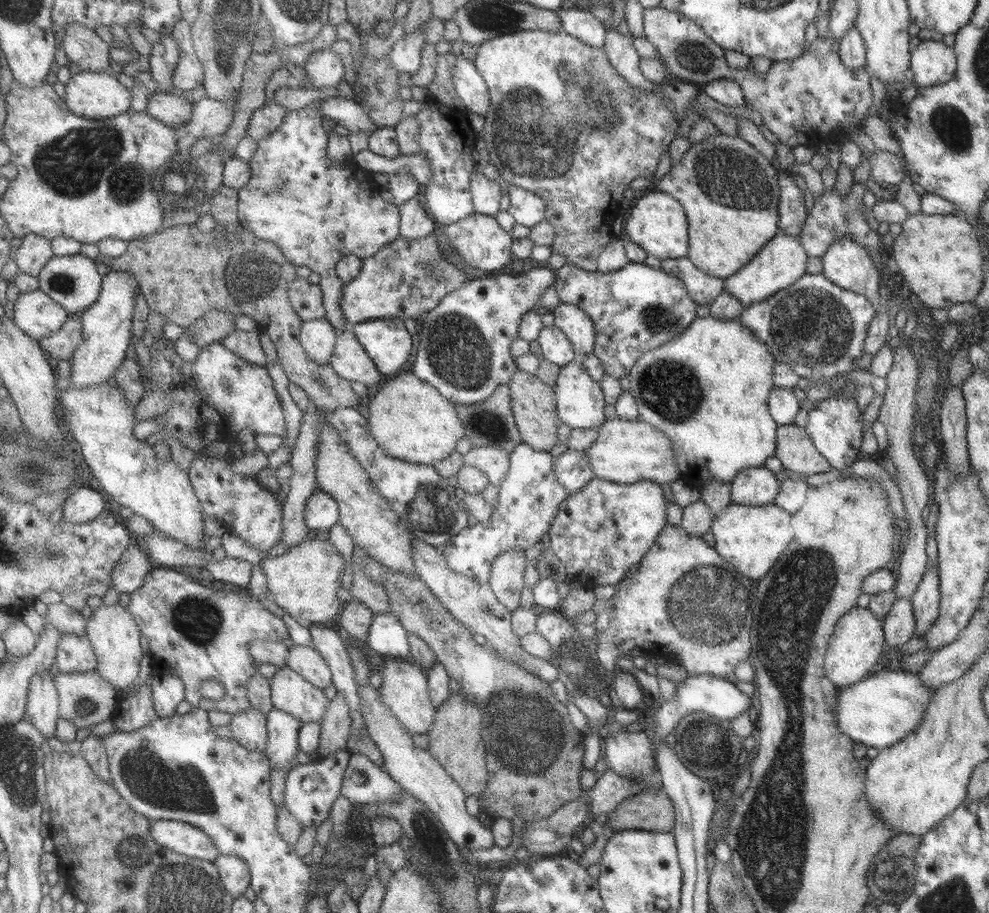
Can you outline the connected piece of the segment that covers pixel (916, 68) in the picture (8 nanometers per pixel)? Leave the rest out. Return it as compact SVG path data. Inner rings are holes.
M921 40L910 52L911 78L917 87L942 85L955 73L956 57L949 46L935 40Z

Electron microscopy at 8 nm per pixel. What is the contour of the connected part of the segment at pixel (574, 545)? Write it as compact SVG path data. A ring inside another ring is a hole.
M593 477L584 490L569 495L560 505L549 533L551 550L565 566L570 579L577 579L583 583L591 582L595 586L616 586L625 572L642 560L661 533L666 524L665 504L661 485L650 481L625 485Z

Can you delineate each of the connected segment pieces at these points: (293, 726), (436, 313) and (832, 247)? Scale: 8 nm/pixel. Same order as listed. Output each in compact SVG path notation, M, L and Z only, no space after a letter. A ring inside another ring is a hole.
M273 707L267 720L269 741L266 756L272 768L281 768L282 771L289 773L291 762L299 754L300 730L304 722L277 707Z
M532 268L526 272L491 275L465 283L449 293L436 309L424 316L423 332L417 335L417 354L412 371L425 382L435 386L447 400L455 404L473 404L489 399L499 386L510 383L519 372L515 358L511 356L511 342L517 340L523 316L531 312L541 296L554 286L557 272L547 268Z
M841 235L829 244L826 252L820 257L822 263L822 273L829 282L837 286L861 294L871 301L871 307L875 309L875 314L879 313L879 307L883 302L882 282L879 270L875 267L872 259L868 256L867 249L863 245L853 241L849 235Z

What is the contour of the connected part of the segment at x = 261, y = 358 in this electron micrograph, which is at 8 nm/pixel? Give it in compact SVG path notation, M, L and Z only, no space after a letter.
M237 329L227 338L224 338L222 343L229 350L235 351L237 356L247 359L247 362L267 366L267 354L265 354L265 350L261 346L259 332Z

